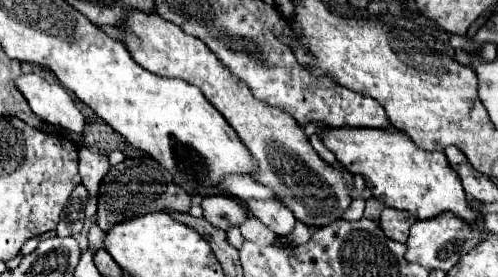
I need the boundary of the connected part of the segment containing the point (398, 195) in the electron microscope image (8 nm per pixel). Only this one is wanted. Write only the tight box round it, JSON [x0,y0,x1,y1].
[321,128,475,224]

